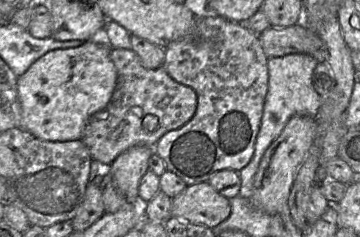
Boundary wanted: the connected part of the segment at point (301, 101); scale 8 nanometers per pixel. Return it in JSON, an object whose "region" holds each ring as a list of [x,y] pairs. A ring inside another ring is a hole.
{"region":[[[294,53],[268,59],[268,91],[265,98],[263,116],[255,143],[255,152],[251,161],[240,171],[241,187],[239,196],[250,199],[253,180],[260,161],[271,143],[277,139],[290,118],[307,116],[316,118],[323,102],[323,97],[313,87],[313,72],[319,60],[309,54]]]}

